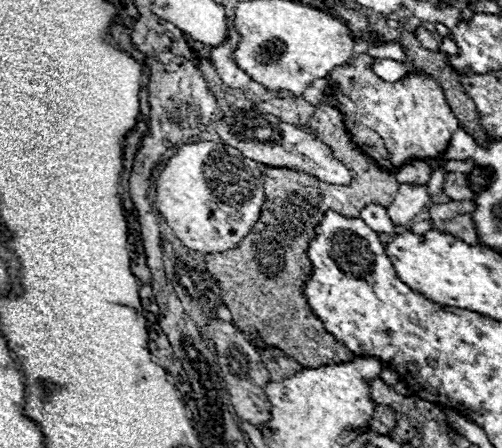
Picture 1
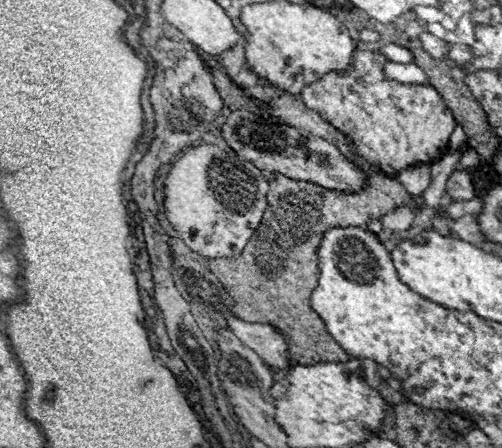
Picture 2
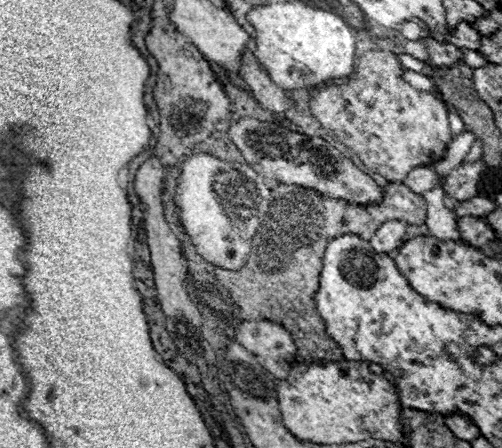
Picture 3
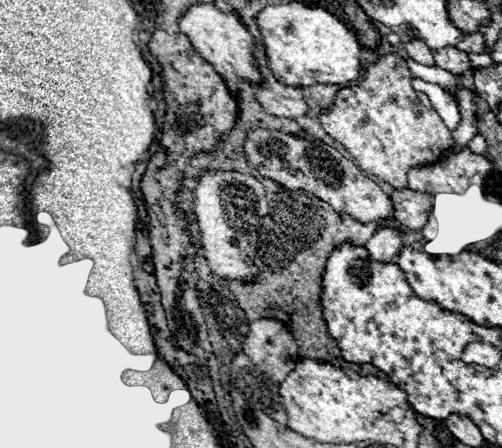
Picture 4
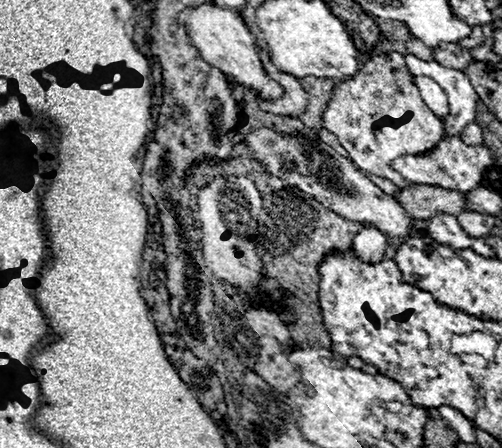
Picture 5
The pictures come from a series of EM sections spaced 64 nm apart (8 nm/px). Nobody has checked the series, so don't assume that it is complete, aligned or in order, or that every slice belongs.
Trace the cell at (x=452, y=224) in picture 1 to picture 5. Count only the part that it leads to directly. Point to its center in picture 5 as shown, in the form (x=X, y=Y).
(x=476, y=225)

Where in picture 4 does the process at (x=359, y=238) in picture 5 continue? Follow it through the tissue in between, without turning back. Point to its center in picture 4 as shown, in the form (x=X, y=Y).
(x=387, y=242)

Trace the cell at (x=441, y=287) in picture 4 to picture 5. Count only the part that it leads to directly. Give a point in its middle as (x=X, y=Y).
(x=481, y=286)

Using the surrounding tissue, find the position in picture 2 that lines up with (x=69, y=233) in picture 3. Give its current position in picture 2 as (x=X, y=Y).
(x=69, y=233)

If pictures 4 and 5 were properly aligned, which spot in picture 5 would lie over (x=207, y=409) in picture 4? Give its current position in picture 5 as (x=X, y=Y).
(x=214, y=418)

